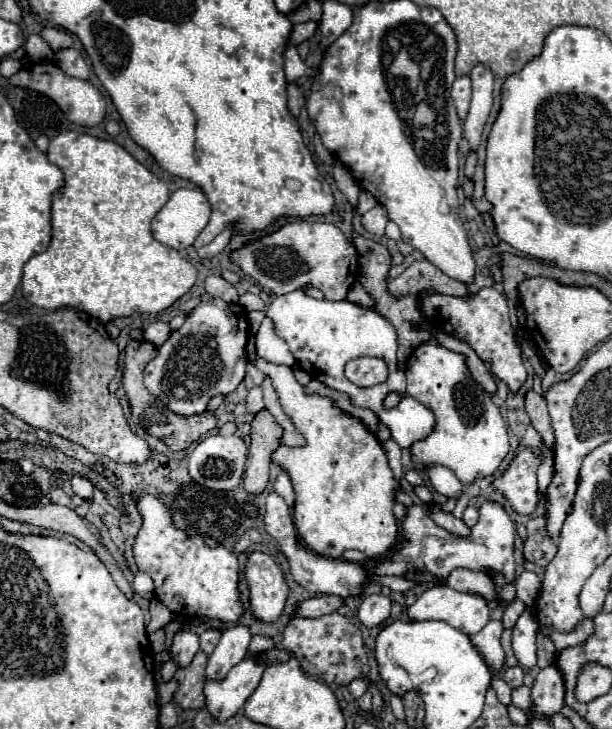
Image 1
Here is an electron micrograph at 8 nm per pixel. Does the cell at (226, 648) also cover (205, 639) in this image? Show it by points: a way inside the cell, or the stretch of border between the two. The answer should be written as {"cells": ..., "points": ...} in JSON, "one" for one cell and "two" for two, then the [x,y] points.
{"cells":"two","points":[[209,657],[212,655],[212,652],[214,651],[216,644],[220,641],[223,631]]}

